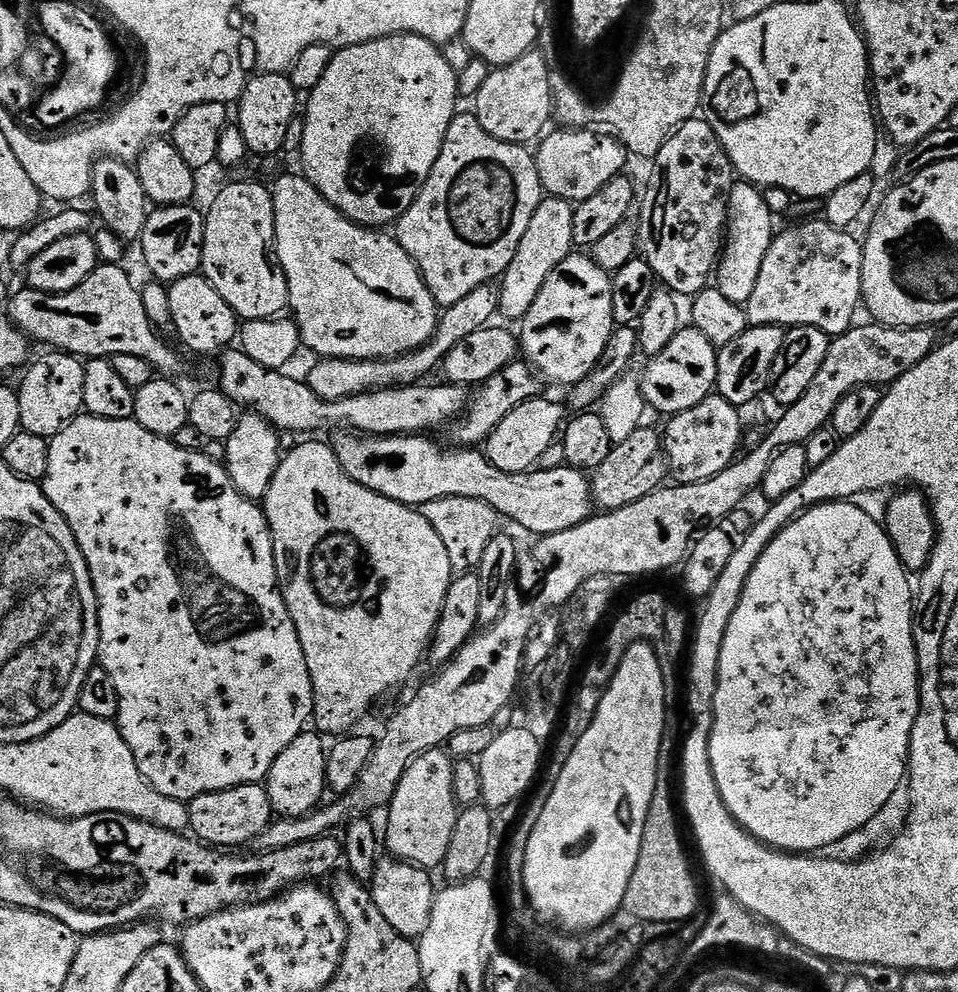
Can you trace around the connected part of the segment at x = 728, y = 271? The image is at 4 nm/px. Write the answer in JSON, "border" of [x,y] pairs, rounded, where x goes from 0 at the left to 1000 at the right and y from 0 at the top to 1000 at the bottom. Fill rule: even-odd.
{"border":[[[773,181],[765,185],[760,205],[757,247],[745,276],[747,289],[753,296],[762,301],[762,304],[777,308],[787,296],[795,263],[810,235],[807,222],[809,222],[808,215],[804,213],[796,195],[788,186]]]}

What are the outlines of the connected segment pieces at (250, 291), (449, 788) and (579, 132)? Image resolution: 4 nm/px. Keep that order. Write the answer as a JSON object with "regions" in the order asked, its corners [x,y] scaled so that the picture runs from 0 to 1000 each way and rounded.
{"regions":[[[[255,181],[252,185],[238,185],[215,210],[213,219],[213,251],[209,265],[211,277],[236,300],[236,305],[246,314],[252,324],[283,323],[301,310],[301,285],[288,255],[288,229],[284,195],[271,185]]],[[[462,753],[451,754],[436,764],[432,764],[424,772],[415,792],[411,796],[411,804],[406,808],[405,836],[400,836],[399,847],[410,864],[422,867],[425,871],[434,871],[437,875],[455,877],[460,874],[468,860],[470,845],[474,841],[474,833],[478,822],[478,811],[474,804],[474,766]]],[[[589,129],[586,133],[573,132],[558,150],[562,179],[569,195],[593,202],[597,207],[620,200],[633,183],[652,172],[651,164],[658,161],[658,154],[642,136],[629,137],[626,133],[613,133],[610,129]]]]}

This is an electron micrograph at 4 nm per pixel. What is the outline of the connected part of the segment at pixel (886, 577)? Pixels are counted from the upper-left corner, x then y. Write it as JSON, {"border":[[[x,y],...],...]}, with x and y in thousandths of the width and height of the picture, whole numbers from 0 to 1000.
{"border":[[[854,508],[844,512],[842,516],[835,517],[830,524],[826,524],[819,532],[800,550],[800,558],[791,563],[787,575],[783,575],[783,583],[779,583],[779,595],[775,595],[775,607],[770,607],[770,615],[766,615],[766,623],[762,623],[762,631],[758,635],[758,643],[754,647],[754,659],[752,660],[752,670],[749,671],[749,696],[745,704],[743,713],[743,739],[741,740],[741,772],[745,776],[745,788],[749,788],[749,796],[754,800],[754,808],[762,817],[762,821],[767,825],[769,832],[773,836],[785,835],[786,839],[795,843],[806,850],[815,851],[822,859],[827,859],[831,855],[847,855],[855,851],[864,850],[879,843],[885,838],[897,834],[904,834],[911,830],[910,826],[926,813],[931,806],[931,801],[935,797],[941,797],[946,786],[948,776],[948,757],[952,751],[952,737],[954,728],[961,721],[960,716],[960,676],[958,675],[958,663],[954,655],[954,639],[952,638],[952,614],[954,612],[954,601],[951,596],[944,597],[944,582],[946,576],[943,567],[938,565],[933,550],[928,550],[924,544],[922,536],[914,532],[914,528],[901,516],[896,516],[892,512],[886,511],[863,511],[857,512]]]}

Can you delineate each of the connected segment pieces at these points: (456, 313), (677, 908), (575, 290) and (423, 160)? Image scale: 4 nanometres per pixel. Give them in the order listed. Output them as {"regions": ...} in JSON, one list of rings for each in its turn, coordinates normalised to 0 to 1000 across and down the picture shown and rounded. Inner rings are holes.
{"regions":[[[[515,284],[499,288],[486,300],[474,304],[474,308],[462,311],[458,316],[455,336],[441,350],[426,355],[423,359],[409,359],[406,363],[358,363],[357,361],[331,362],[330,368],[324,373],[319,386],[332,401],[356,403],[373,399],[379,395],[391,395],[399,391],[422,391],[426,387],[436,387],[448,382],[451,374],[462,368],[465,361],[482,345],[482,341],[491,341],[495,333],[503,333],[519,322],[522,314],[522,287]]],[[[690,793],[681,805],[681,818],[670,837],[670,857],[666,861],[666,873],[662,873],[658,893],[653,893],[650,918],[664,929],[705,933],[720,926],[730,911],[731,899],[727,896],[727,887],[722,884],[722,875],[714,860],[710,835],[706,832],[701,798]]],[[[598,256],[580,269],[574,280],[570,280],[566,292],[562,292],[562,300],[557,300],[557,308],[553,308],[547,322],[542,324],[541,351],[546,362],[554,367],[569,384],[577,383],[580,387],[598,389],[621,373],[640,334],[638,277],[628,272],[628,268],[624,268],[617,257]]],[[[418,32],[414,36],[404,36],[387,40],[381,44],[371,44],[364,48],[356,48],[348,55],[335,82],[320,98],[322,113],[316,114],[318,134],[315,138],[316,176],[320,177],[334,195],[355,213],[361,220],[365,220],[371,226],[377,226],[379,230],[400,231],[402,228],[412,227],[424,212],[436,200],[445,179],[449,179],[449,171],[453,171],[453,163],[457,163],[457,155],[461,155],[461,147],[466,135],[470,131],[470,123],[478,116],[476,101],[476,73],[473,71],[463,57],[462,51],[456,45],[451,44],[445,38],[432,35],[431,32]]]]}

